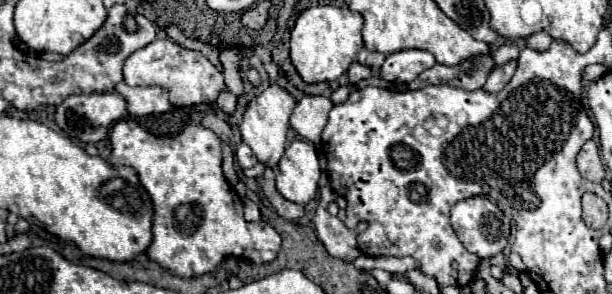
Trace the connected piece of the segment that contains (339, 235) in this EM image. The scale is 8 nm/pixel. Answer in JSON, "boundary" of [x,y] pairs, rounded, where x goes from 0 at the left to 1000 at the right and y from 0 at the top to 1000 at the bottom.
{"boundary":[[[520,694],[516,735],[513,735],[513,769],[520,789],[520,810],[526,816],[529,844],[536,864],[542,864],[546,878],[556,884],[578,884],[582,871],[588,871],[588,850],[582,837],[582,799],[572,776],[565,776],[565,762],[549,741],[539,735],[533,714],[533,694]]]}

